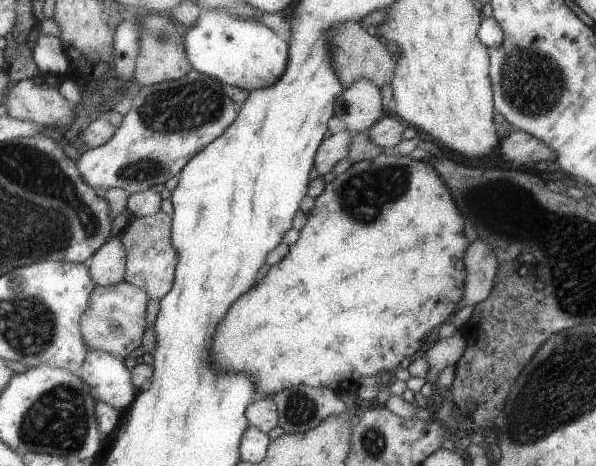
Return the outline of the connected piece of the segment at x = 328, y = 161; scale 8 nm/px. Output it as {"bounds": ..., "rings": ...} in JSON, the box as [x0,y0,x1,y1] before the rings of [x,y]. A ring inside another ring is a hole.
{"bounds":[314,116,351,175],"rings":[[[333,116],[328,124],[328,138],[320,142],[318,146],[320,154],[316,152],[316,158],[314,158],[318,175],[331,171],[338,160],[347,156],[351,138],[344,124]]]}

